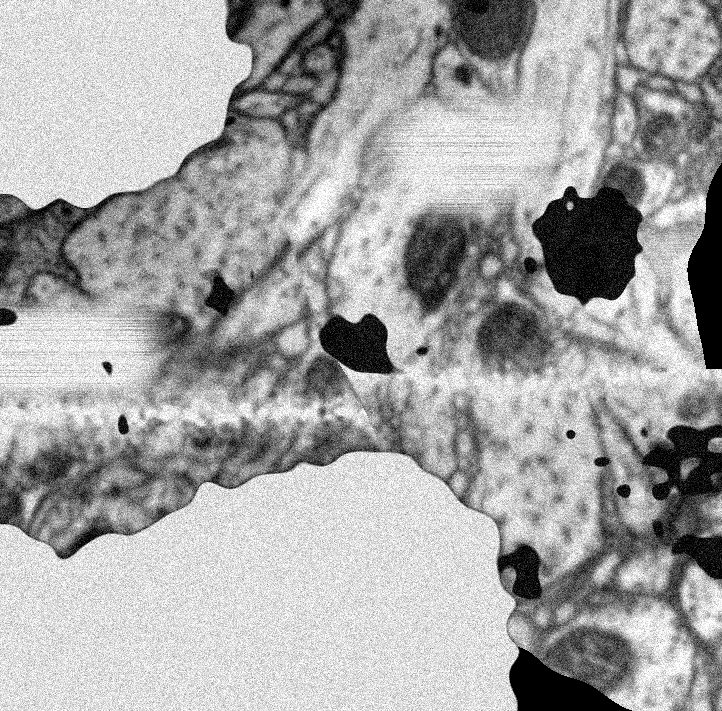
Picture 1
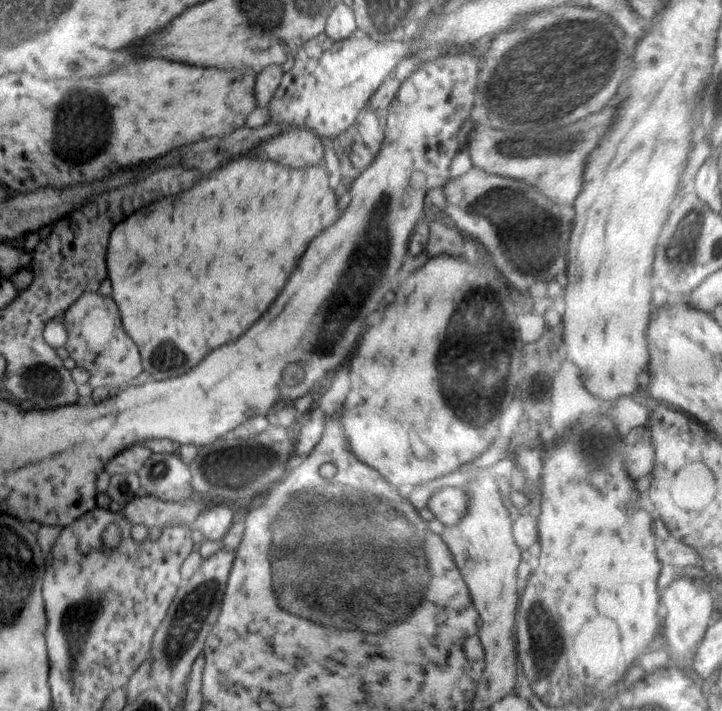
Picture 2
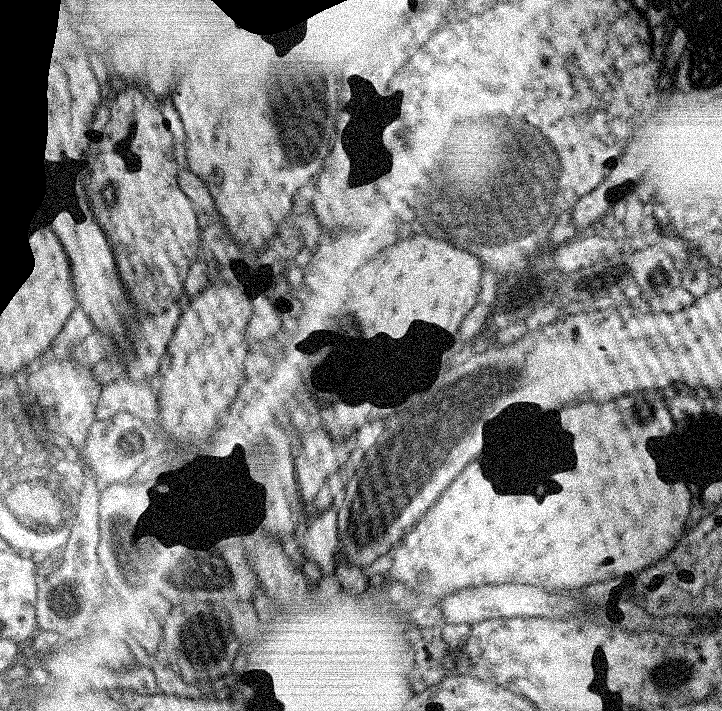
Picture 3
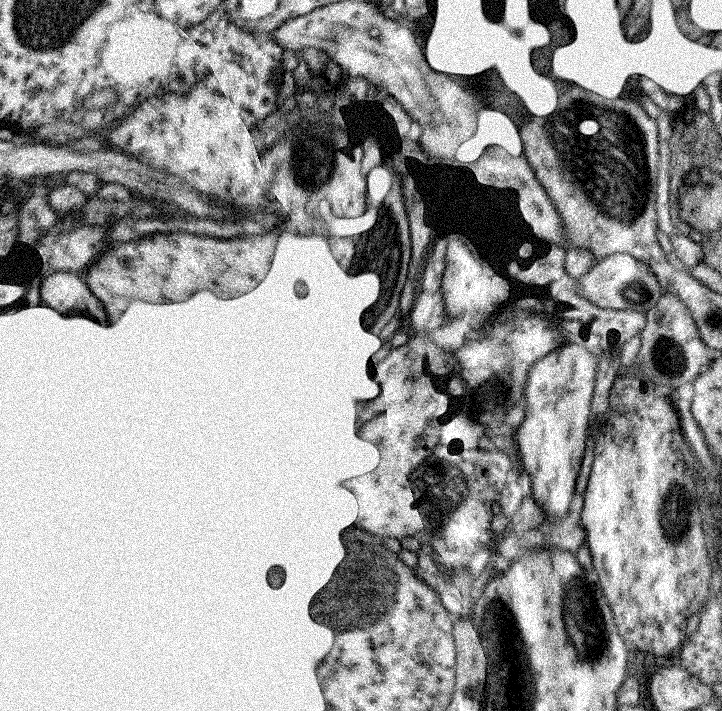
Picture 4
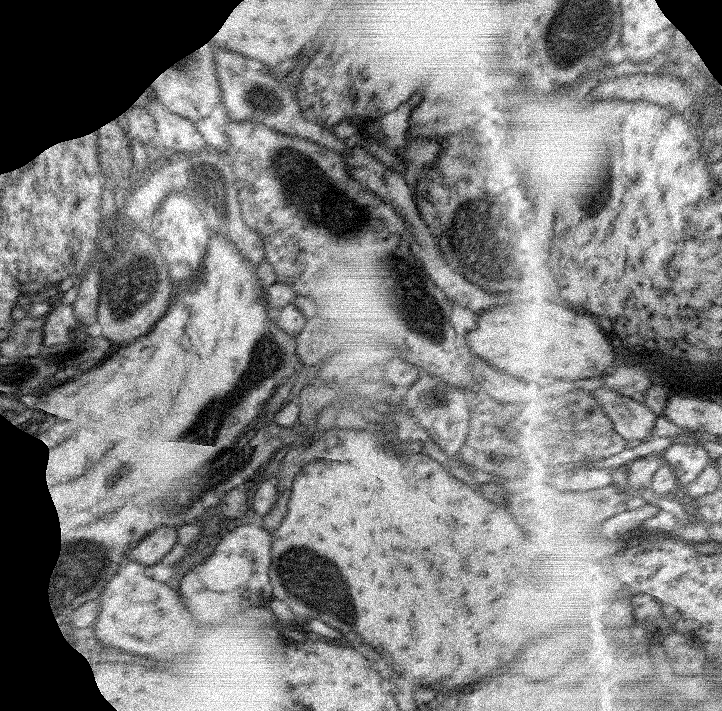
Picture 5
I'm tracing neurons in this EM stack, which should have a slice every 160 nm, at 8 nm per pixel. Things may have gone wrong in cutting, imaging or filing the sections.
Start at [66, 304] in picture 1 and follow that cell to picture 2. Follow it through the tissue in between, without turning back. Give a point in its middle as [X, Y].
[96, 340]

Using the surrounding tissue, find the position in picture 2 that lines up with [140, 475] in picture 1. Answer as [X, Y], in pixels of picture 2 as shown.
[141, 511]

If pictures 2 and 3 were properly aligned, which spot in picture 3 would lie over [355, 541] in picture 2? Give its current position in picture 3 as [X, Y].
[480, 198]

